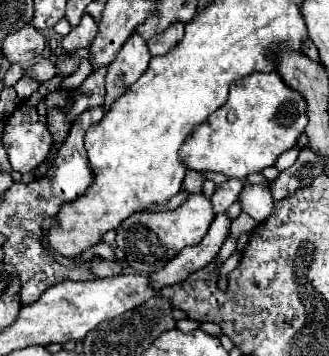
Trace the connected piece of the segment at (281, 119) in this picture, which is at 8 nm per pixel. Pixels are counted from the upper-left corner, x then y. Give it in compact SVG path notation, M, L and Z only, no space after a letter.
M255 72L233 84L227 104L209 116L205 124L193 128L189 140L181 146L181 162L189 170L221 172L245 180L249 174L273 166L279 154L293 148L305 126L307 116L301 94L287 88L277 72Z

